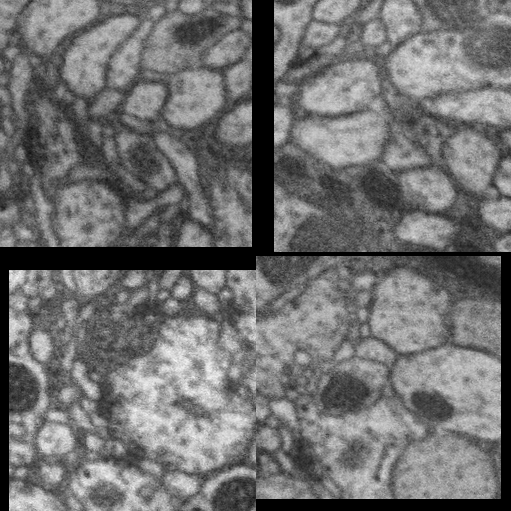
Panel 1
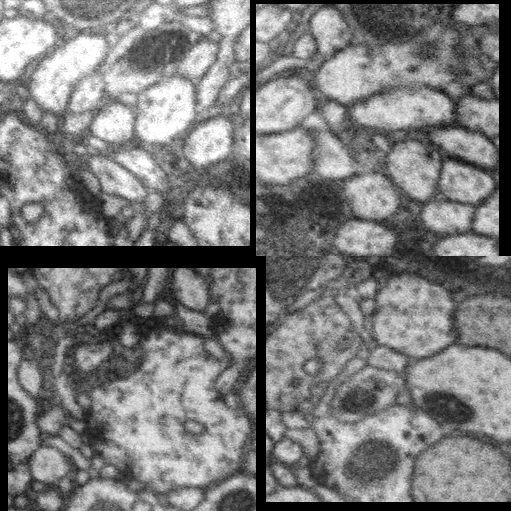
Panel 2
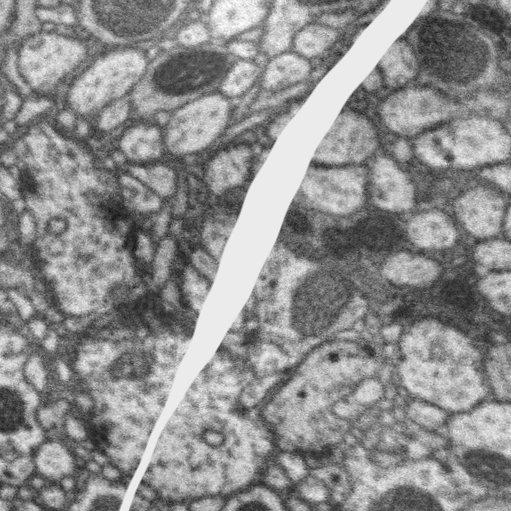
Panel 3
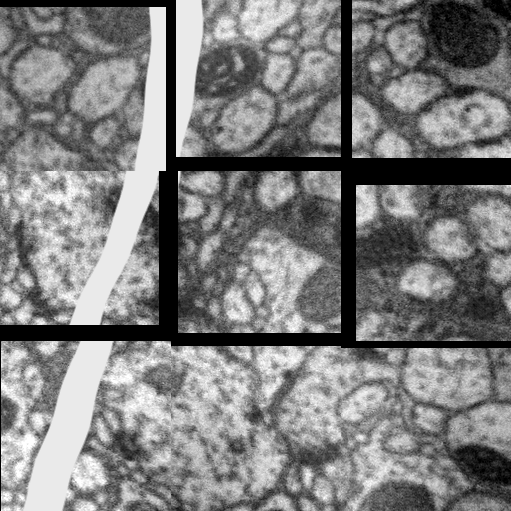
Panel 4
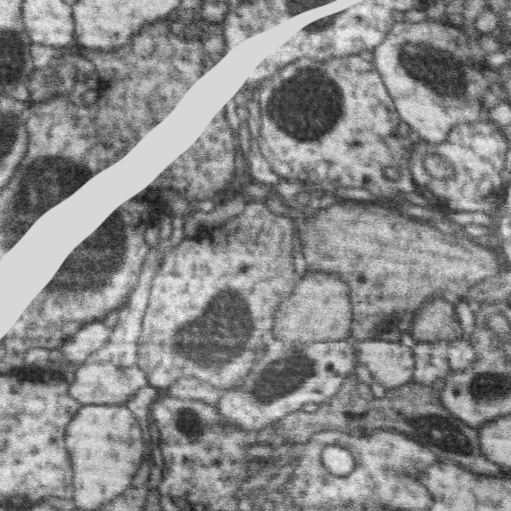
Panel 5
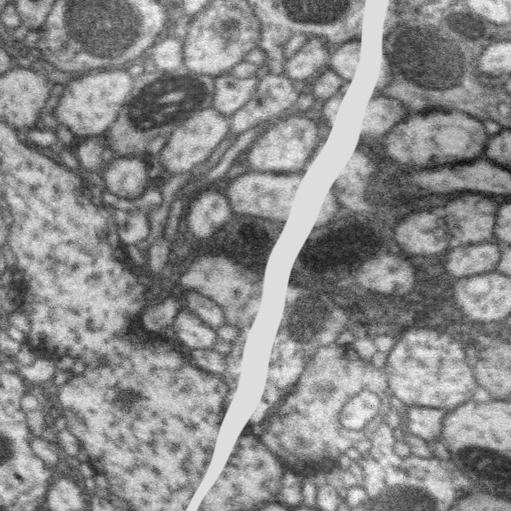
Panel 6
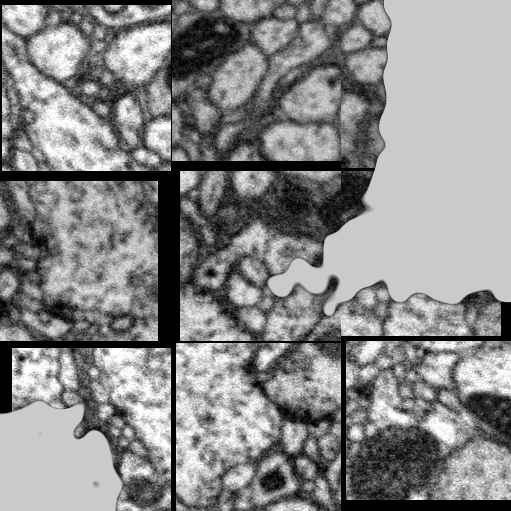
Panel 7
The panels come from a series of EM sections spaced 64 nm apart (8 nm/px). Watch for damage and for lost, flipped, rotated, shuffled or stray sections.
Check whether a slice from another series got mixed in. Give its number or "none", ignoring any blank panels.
5

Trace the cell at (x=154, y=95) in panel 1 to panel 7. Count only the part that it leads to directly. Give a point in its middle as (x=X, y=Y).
(x=165, y=134)

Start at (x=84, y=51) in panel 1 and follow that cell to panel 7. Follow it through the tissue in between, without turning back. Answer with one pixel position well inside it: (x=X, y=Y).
(x=136, y=56)

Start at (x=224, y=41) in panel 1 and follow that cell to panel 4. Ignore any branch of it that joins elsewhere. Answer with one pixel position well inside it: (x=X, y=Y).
(x=278, y=70)

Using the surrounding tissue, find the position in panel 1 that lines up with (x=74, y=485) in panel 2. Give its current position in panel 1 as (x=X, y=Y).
(x=80, y=462)

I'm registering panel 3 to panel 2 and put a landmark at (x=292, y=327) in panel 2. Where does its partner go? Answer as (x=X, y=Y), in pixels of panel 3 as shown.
(x=317, y=367)

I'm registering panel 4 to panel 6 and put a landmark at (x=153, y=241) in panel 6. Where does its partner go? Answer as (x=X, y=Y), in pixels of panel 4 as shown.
(x=211, y=220)

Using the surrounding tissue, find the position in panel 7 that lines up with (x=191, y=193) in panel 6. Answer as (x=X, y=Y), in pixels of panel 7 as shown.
(x=232, y=137)

